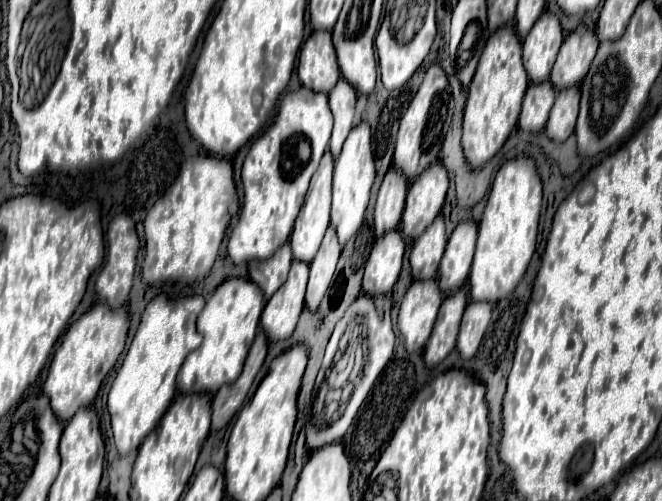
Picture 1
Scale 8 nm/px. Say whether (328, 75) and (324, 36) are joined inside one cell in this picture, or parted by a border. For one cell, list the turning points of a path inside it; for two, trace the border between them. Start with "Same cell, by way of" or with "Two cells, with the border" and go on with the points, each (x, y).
Same cell, by way of (325, 56)

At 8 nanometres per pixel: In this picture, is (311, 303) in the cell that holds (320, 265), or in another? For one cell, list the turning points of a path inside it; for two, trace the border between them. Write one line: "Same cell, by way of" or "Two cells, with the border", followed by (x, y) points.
Same cell, by way of (320, 284)

